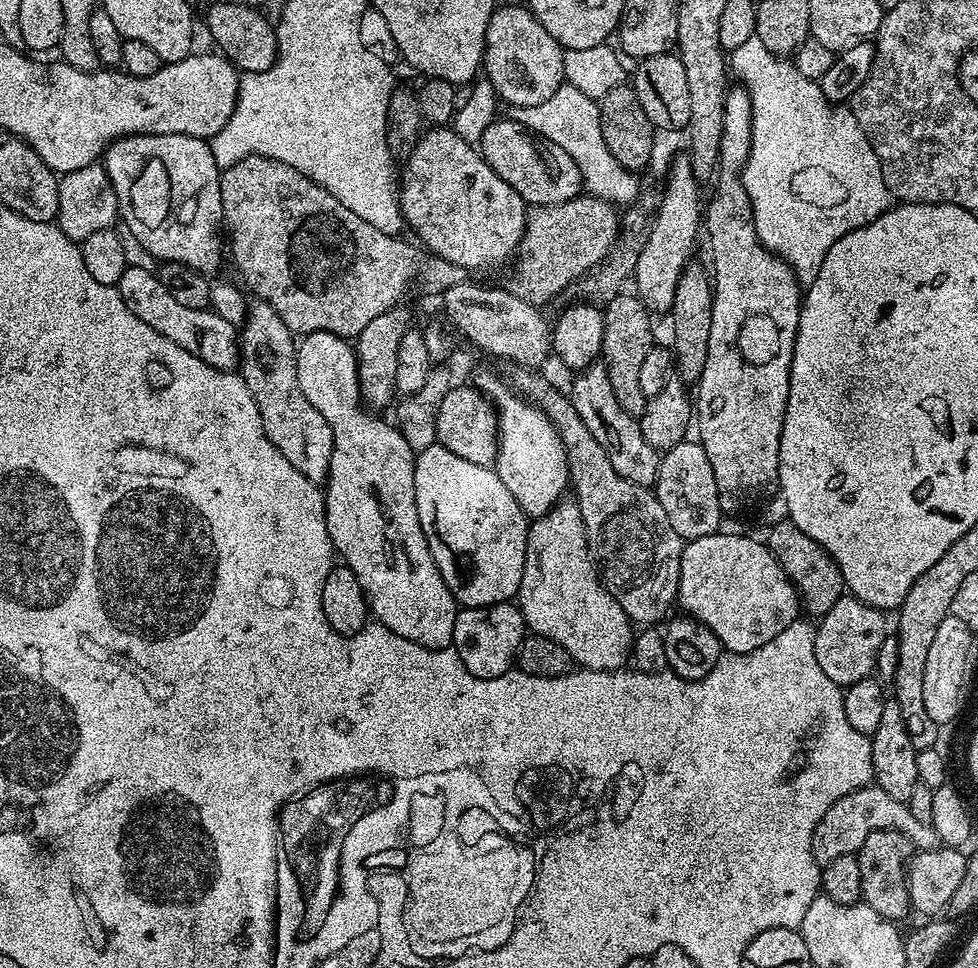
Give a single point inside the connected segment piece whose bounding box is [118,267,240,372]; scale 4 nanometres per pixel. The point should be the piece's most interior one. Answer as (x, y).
(217, 342)

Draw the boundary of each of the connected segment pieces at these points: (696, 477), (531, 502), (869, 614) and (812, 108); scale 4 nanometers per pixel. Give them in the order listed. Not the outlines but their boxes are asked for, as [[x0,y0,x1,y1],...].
[[654,438,721,542],[494,398,570,518],[814,594,890,686],[730,36,890,286]]

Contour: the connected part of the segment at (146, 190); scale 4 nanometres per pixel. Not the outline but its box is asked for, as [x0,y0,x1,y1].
[102,134,226,274]

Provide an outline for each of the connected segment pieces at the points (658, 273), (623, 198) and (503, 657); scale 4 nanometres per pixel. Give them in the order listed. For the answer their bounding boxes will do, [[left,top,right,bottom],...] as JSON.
[[634,154,702,314],[510,82,641,206],[451,602,526,680]]

